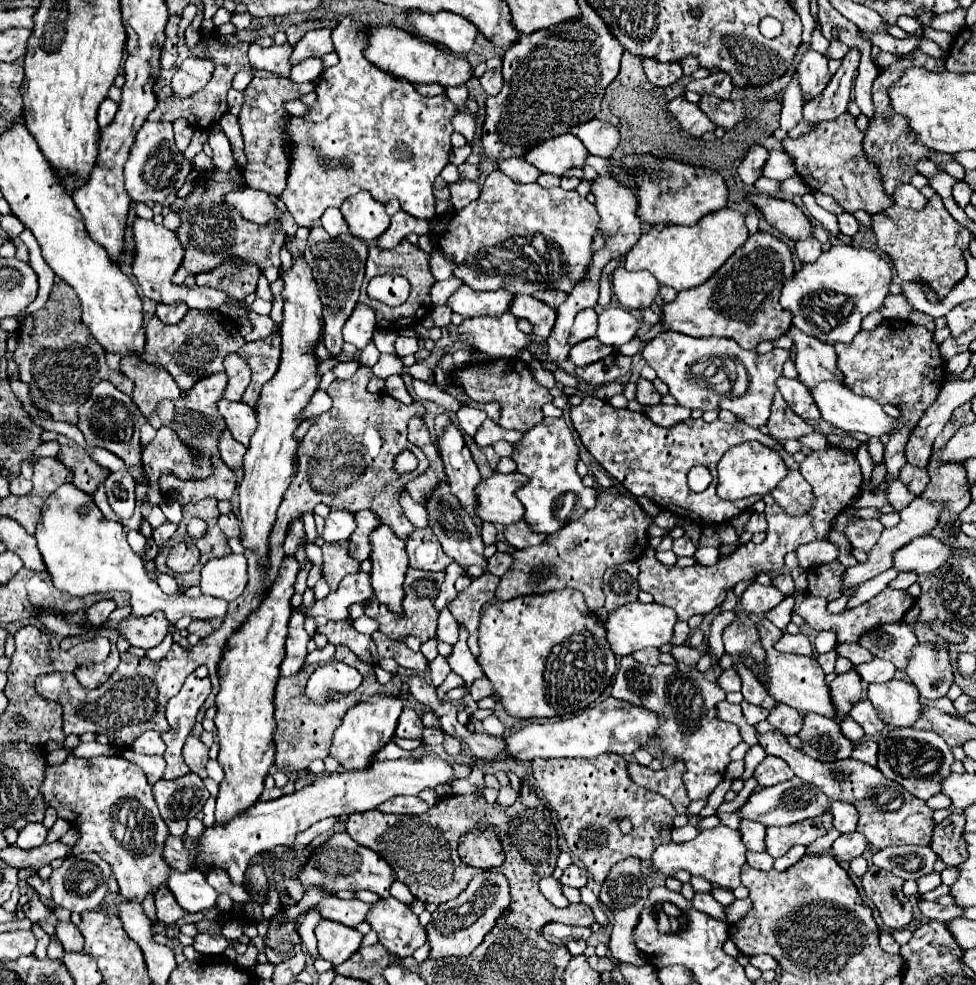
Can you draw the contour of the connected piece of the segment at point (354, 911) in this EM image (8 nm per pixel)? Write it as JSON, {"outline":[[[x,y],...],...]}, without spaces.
{"outline":[[[323,896],[317,906],[313,906],[315,912],[321,914],[321,918],[345,924],[349,928],[355,928],[365,920],[367,910],[371,904],[365,904],[361,900],[339,900],[337,896]]]}

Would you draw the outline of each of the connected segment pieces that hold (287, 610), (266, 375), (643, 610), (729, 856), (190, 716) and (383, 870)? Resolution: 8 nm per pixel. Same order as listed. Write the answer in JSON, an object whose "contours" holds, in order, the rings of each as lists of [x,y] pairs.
{"contours":[[[[285,556],[277,580],[267,590],[259,608],[237,628],[229,640],[219,662],[221,690],[217,694],[217,762],[225,770],[225,778],[219,784],[215,822],[225,824],[239,812],[253,806],[261,792],[263,780],[273,768],[275,760],[275,720],[273,720],[273,692],[279,678],[279,666],[283,662],[287,624],[293,612],[291,596],[295,576],[299,572],[299,562],[295,556]]],[[[267,336],[249,342],[239,350],[239,356],[245,356],[247,366],[251,368],[251,384],[243,394],[243,402],[255,408],[263,384],[275,376],[275,368],[279,366],[279,338]]],[[[631,602],[625,604],[621,608],[617,608],[615,612],[611,612],[605,622],[603,628],[607,632],[607,642],[611,646],[611,650],[615,652],[615,656],[629,656],[637,650],[643,650],[647,646],[659,648],[663,644],[669,644],[671,636],[673,636],[673,626],[675,626],[677,618],[675,612],[667,606],[659,606],[659,604],[643,604],[643,602]]],[[[715,826],[711,830],[699,832],[691,842],[683,842],[683,844],[669,842],[669,844],[659,846],[651,860],[653,860],[653,868],[657,872],[663,872],[665,876],[673,876],[675,870],[683,868],[691,876],[703,876],[713,886],[733,890],[741,884],[739,874],[741,874],[741,866],[745,864],[745,852],[747,848],[741,842],[741,836],[737,830],[727,828],[727,826]]],[[[199,666],[193,674],[187,676],[187,680],[185,680],[181,692],[169,700],[169,704],[167,704],[167,722],[169,722],[171,730],[169,730],[167,734],[161,734],[163,742],[167,744],[167,750],[165,750],[165,754],[163,754],[163,758],[165,758],[165,762],[167,762],[167,768],[165,768],[165,774],[163,774],[165,780],[173,780],[173,778],[181,778],[181,776],[189,774],[189,768],[187,768],[187,764],[183,762],[181,748],[183,748],[185,738],[189,736],[189,732],[191,732],[193,724],[195,724],[199,708],[201,708],[201,704],[207,700],[209,692],[211,692],[211,682],[209,682],[209,676],[207,676],[207,666]]],[[[337,832],[333,834],[325,844],[315,846],[309,854],[309,860],[305,866],[297,872],[297,878],[305,886],[319,886],[323,892],[333,894],[339,890],[371,890],[379,894],[381,898],[389,898],[389,886],[393,882],[393,870],[391,866],[373,850],[363,848],[361,844],[355,844],[347,832]]]]}

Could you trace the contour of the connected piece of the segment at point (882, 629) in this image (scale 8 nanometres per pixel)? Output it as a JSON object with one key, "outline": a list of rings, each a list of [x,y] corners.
{"outline":[[[905,622],[879,624],[877,628],[867,630],[857,640],[857,644],[867,648],[875,658],[889,660],[895,664],[895,668],[903,668],[907,664],[911,648],[917,644],[917,636]]]}

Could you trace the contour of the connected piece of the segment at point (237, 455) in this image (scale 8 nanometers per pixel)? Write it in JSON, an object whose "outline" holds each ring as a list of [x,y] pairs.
{"outline":[[[223,430],[223,434],[219,436],[219,454],[221,454],[221,460],[229,466],[229,468],[239,468],[243,464],[243,456],[245,456],[245,446],[239,444],[229,430]]]}

